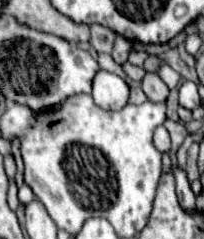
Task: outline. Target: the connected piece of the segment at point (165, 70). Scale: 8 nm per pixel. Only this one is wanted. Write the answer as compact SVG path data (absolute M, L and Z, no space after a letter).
M161 63L157 75L165 81L165 85L167 85L169 89L175 89L175 87L179 85L179 79L181 79L181 75L179 75L177 71L173 71L173 69L171 69L169 65L165 65L165 63Z

